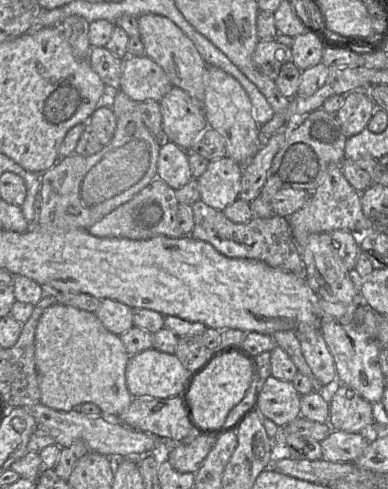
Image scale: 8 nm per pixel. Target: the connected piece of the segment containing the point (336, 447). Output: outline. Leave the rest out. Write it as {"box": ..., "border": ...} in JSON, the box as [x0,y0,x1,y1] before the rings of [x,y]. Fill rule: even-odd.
{"box":[320,430,369,462],"border":[[[332,430],[320,444],[323,460],[354,462],[369,446],[369,439],[365,433],[347,433]]]}

